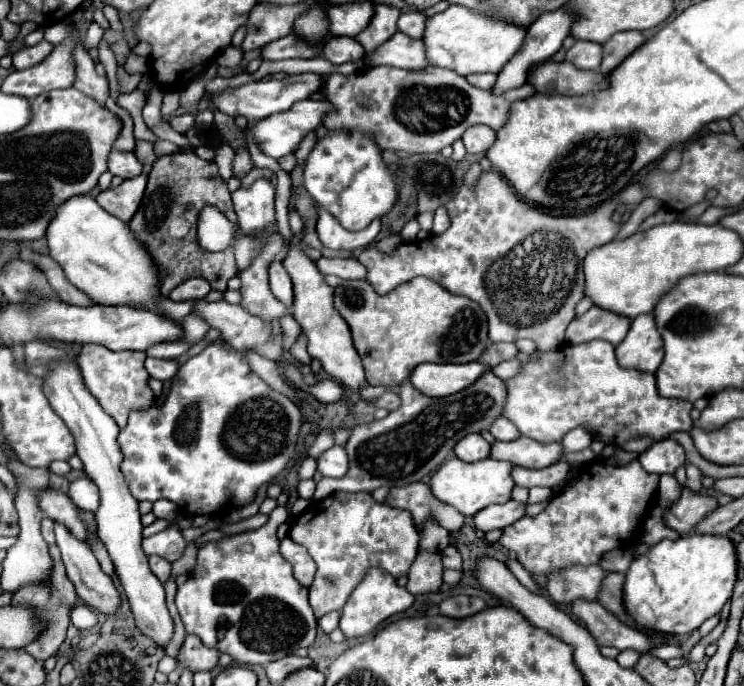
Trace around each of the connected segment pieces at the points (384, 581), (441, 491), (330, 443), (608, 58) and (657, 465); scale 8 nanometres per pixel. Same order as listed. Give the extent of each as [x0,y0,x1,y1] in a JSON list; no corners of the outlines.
[[340,569,414,637],[430,457,514,517],[310,429,334,459],[600,31,646,73],[638,439,686,475]]

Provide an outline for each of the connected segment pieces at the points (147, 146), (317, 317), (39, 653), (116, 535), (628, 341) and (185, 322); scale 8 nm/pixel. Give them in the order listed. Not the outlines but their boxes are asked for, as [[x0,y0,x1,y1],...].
[[134,141,156,163],[282,229,366,391],[12,561,78,661],[44,339,174,647],[616,313,664,373],[182,315,208,347]]

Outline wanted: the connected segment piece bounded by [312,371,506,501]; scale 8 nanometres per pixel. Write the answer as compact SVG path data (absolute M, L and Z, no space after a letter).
M488 371L468 389L450 397L434 399L422 395L406 379L398 387L398 395L402 399L398 411L388 413L380 421L354 427L352 437L346 445L350 471L342 479L322 479L312 497L314 501L320 501L334 491L374 491L384 485L402 487L422 481L432 471L436 471L438 465L442 465L442 461L462 437L488 431L490 423L502 417L506 405L506 381L498 379L492 371Z

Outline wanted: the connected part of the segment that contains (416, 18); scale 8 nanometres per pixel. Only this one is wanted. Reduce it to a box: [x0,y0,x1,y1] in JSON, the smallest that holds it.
[398,11,426,39]

